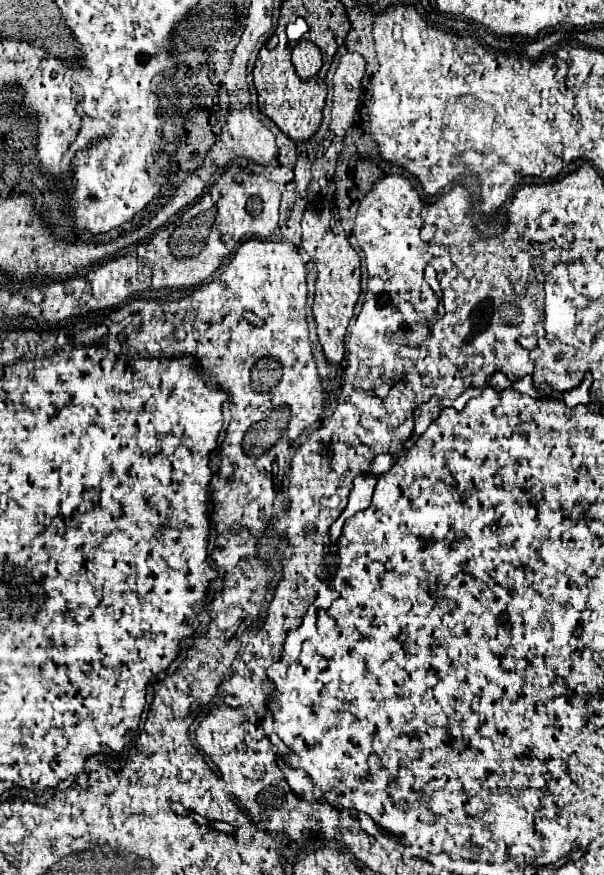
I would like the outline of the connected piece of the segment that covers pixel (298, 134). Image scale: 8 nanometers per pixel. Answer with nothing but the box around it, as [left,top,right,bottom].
[256,42,326,142]

